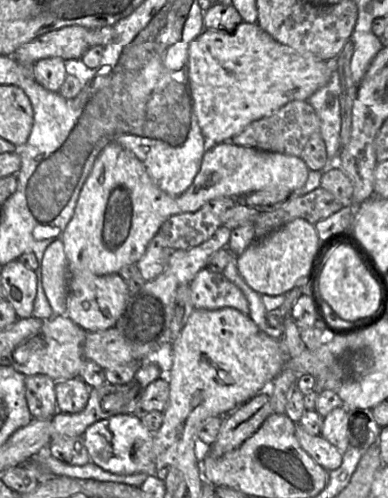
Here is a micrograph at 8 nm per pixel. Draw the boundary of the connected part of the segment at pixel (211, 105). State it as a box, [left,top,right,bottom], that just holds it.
[188,21,335,144]

